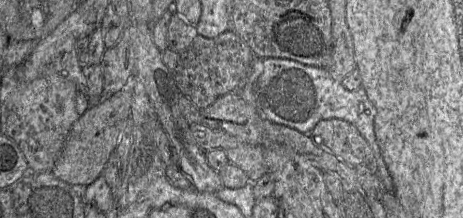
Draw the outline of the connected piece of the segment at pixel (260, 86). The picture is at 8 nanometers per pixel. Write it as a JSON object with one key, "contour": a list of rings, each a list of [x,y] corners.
{"contour":[[[268,57],[263,59],[263,71],[254,85],[254,94],[256,109],[263,118],[304,134],[312,134],[315,125],[328,118],[342,118],[356,124],[373,149],[378,167],[376,174],[384,190],[395,192],[392,175],[377,139],[376,105],[364,87],[350,91],[335,80],[327,68],[286,58]]]}

